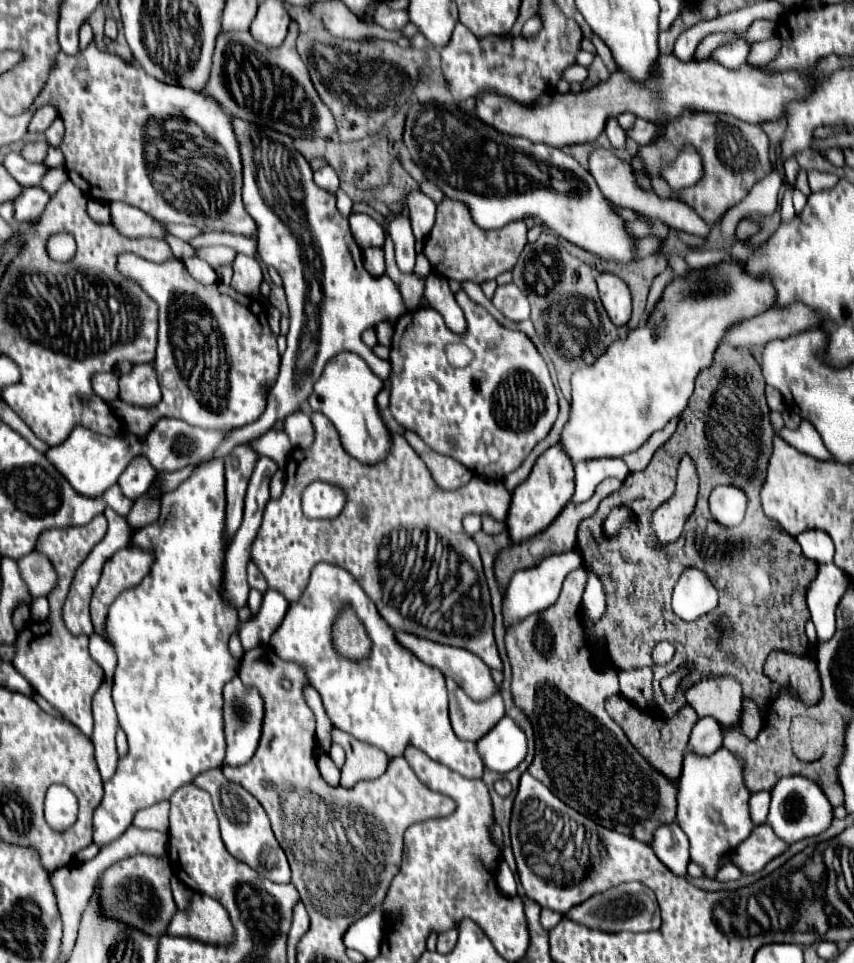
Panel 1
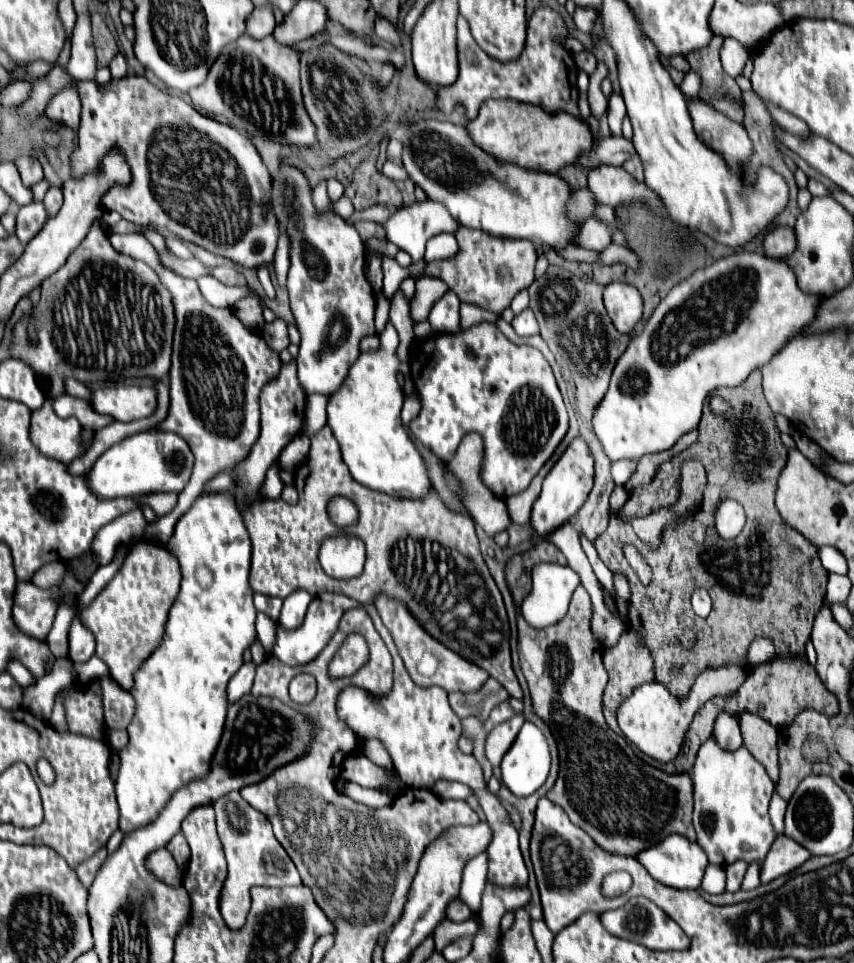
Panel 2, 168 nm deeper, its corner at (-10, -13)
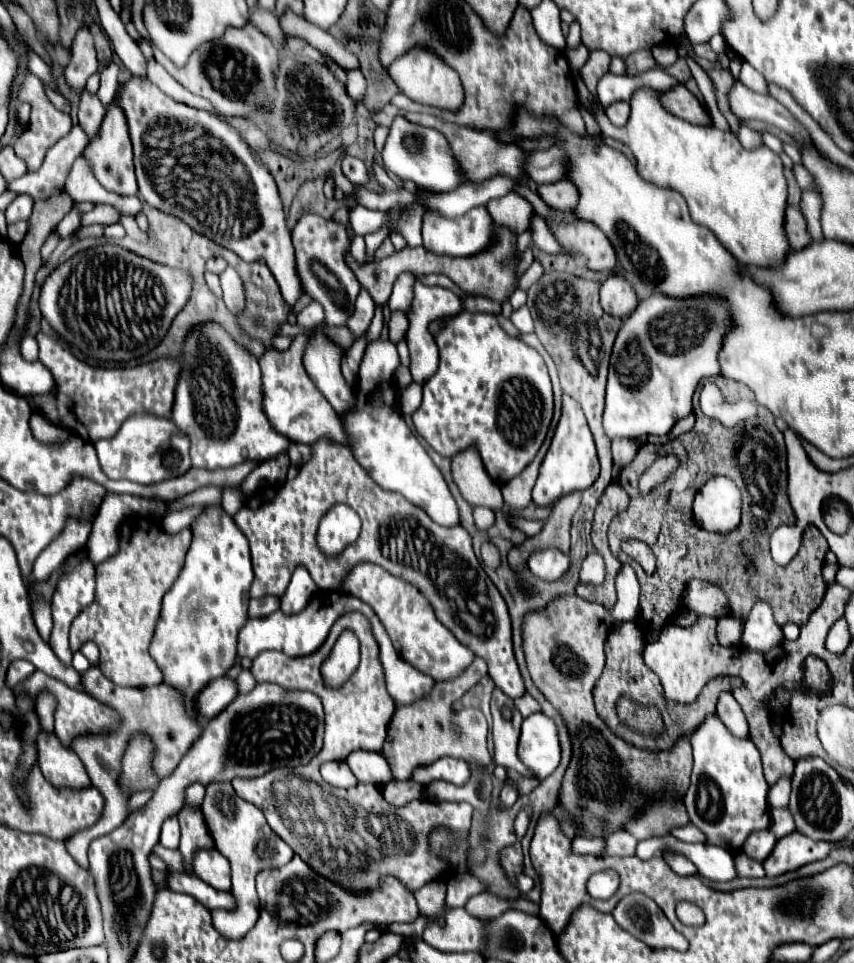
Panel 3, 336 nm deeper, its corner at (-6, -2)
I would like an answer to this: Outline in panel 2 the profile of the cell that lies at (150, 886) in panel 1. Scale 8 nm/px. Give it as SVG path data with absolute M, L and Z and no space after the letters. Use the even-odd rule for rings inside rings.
M166 847L152 851L146 857L146 867L148 871L162 883L170 885L170 887L180 887L182 879L180 879L180 869L176 865L176 861L172 859L170 851Z

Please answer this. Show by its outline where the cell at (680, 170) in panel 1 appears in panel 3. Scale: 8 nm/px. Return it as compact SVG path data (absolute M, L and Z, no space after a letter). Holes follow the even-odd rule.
M650 88L638 90L630 100L630 108L632 108L630 120L626 126L620 128L610 122L604 107L599 102L594 104L593 115L600 126L601 133L630 146L636 158L638 174L644 180L678 190L688 202L690 216L698 224L706 226L722 242L722 246L740 260L740 264L748 264L756 268L778 268L778 264L782 264L786 256L792 252L784 230L788 192L786 192L786 178L778 154L764 146L746 150L730 130L724 132L718 130L716 126L696 126L696 124L692 126L690 122L678 120L658 104L658 94L660 92Z

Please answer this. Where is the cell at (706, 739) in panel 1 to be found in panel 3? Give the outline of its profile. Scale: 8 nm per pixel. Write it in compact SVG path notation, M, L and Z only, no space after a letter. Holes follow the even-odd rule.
M722 692L720 694L716 714L720 716L720 720L726 724L726 728L734 736L748 738L748 722L746 722L746 716L744 716L740 704L734 700L734 696L730 692Z

